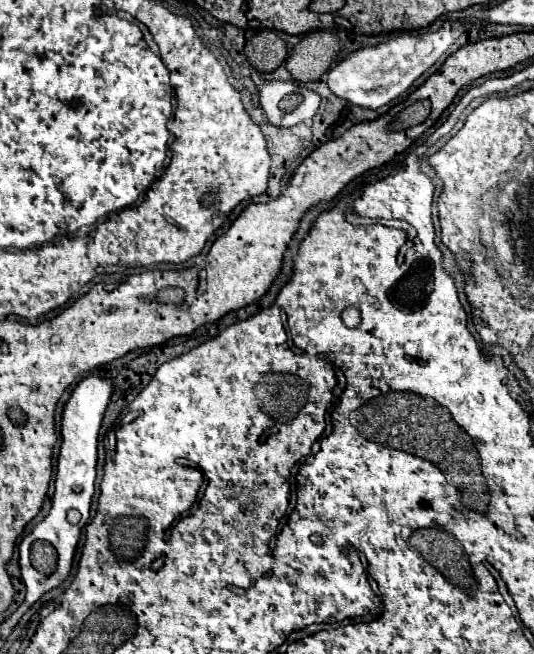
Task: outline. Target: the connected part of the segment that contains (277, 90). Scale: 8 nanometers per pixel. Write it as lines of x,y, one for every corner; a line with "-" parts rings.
270,81
260,89
260,109
274,127
294,127
316,115
320,95
296,81

